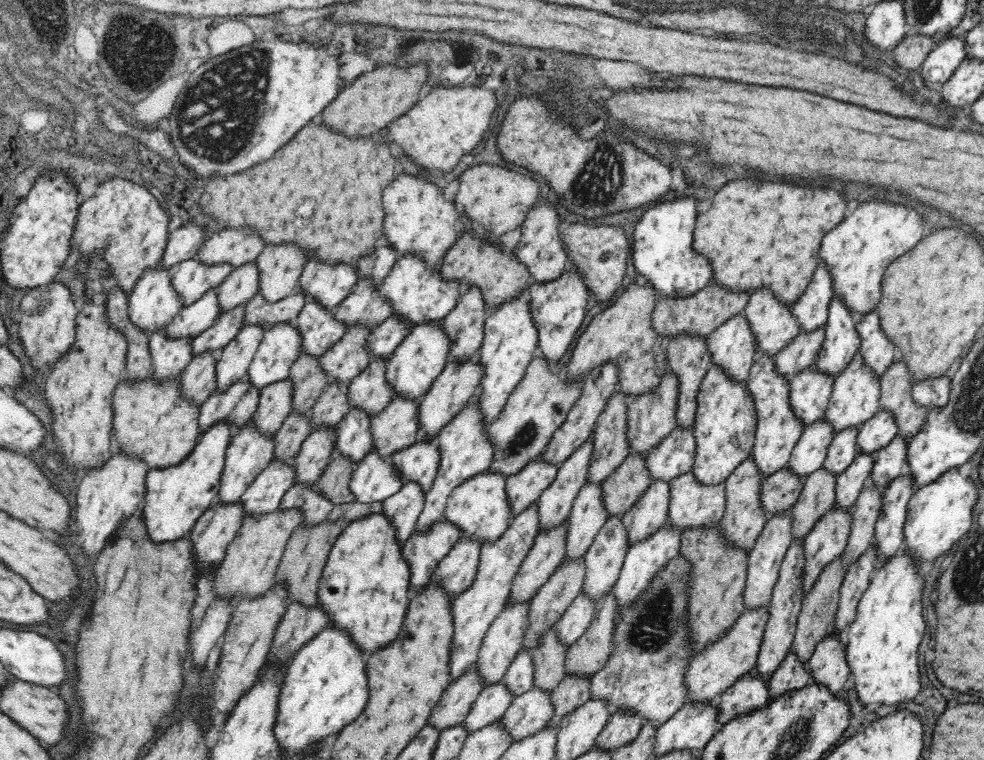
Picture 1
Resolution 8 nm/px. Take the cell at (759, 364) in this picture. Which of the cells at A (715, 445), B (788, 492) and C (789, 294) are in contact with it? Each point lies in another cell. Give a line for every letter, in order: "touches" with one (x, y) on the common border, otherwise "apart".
A: touches (755, 415)
B: touches (773, 473)
C: apart

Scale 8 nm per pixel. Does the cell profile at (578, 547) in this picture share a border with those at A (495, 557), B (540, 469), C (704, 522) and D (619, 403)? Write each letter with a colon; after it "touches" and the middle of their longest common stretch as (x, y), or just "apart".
A: apart
B: apart
C: apart
D: touches (594, 482)

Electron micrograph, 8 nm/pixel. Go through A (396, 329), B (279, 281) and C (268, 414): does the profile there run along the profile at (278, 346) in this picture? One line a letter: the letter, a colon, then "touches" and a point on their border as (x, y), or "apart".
A: apart
B: apart
C: touches (273, 383)

